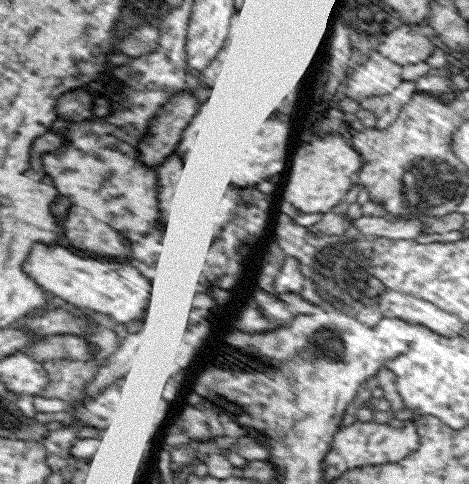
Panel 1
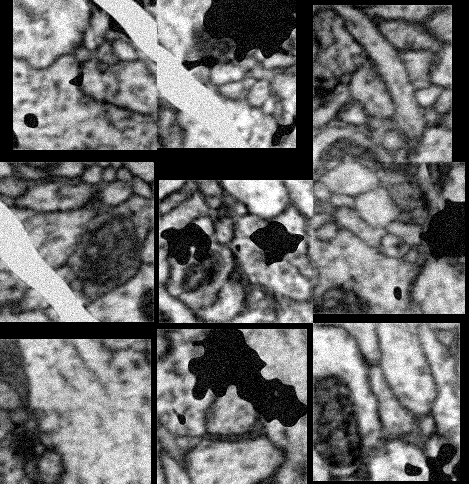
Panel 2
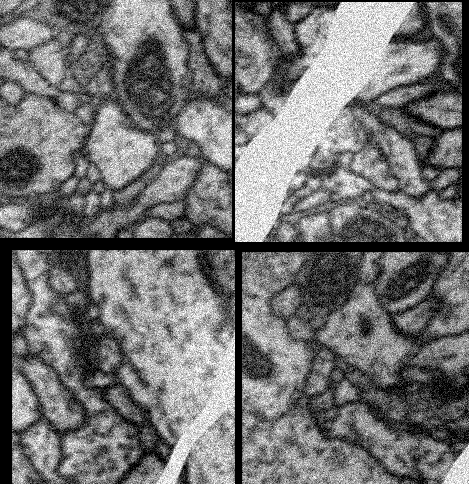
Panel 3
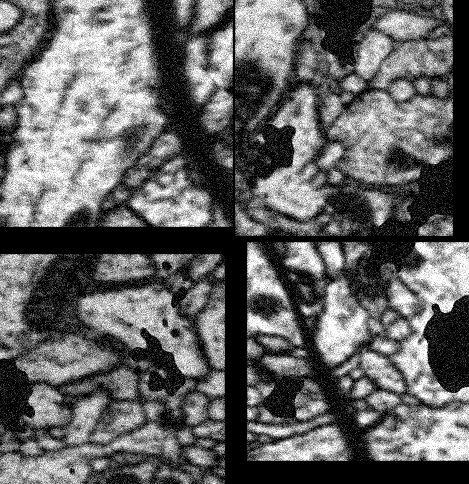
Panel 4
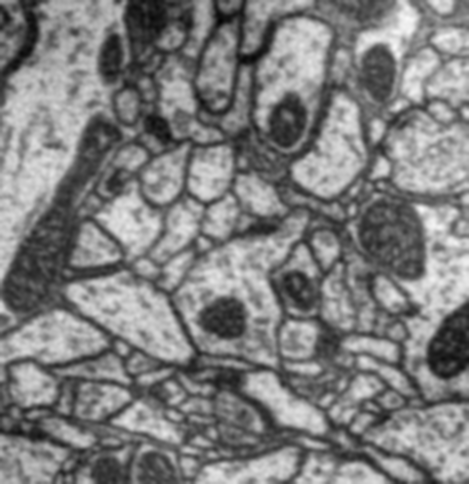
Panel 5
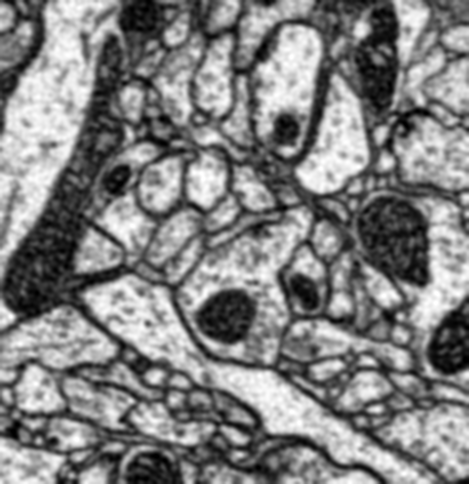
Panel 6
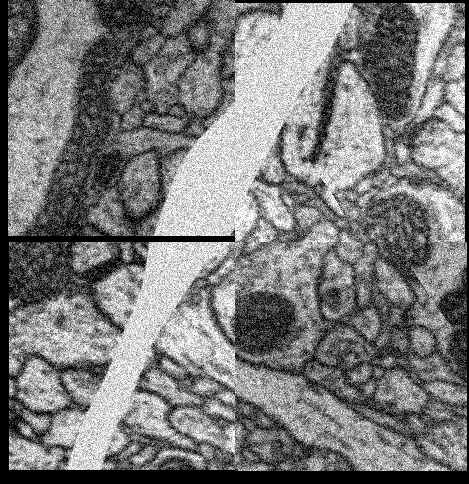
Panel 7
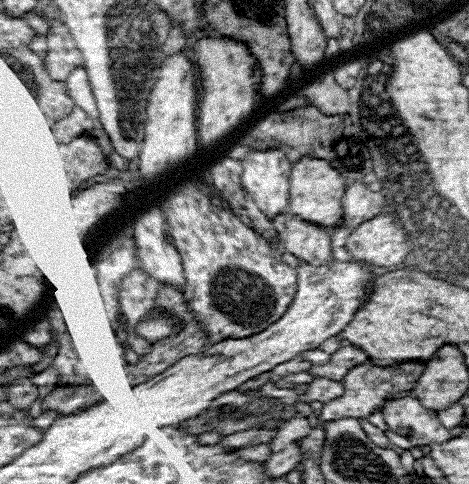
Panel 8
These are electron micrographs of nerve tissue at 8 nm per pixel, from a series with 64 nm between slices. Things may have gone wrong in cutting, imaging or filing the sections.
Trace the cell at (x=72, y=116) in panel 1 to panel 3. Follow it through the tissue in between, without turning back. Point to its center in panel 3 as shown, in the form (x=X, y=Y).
(x=107, y=351)

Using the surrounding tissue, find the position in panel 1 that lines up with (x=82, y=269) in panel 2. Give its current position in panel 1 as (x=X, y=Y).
(x=364, y=290)

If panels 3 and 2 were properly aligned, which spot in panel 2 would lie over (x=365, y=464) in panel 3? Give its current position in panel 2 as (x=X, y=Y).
(x=136, y=123)

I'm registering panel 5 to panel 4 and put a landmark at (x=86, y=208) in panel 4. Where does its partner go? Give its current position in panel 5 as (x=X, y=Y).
(x=57, y=214)

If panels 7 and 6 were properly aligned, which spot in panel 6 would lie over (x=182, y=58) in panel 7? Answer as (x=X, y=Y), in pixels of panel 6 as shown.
(x=189, y=64)

